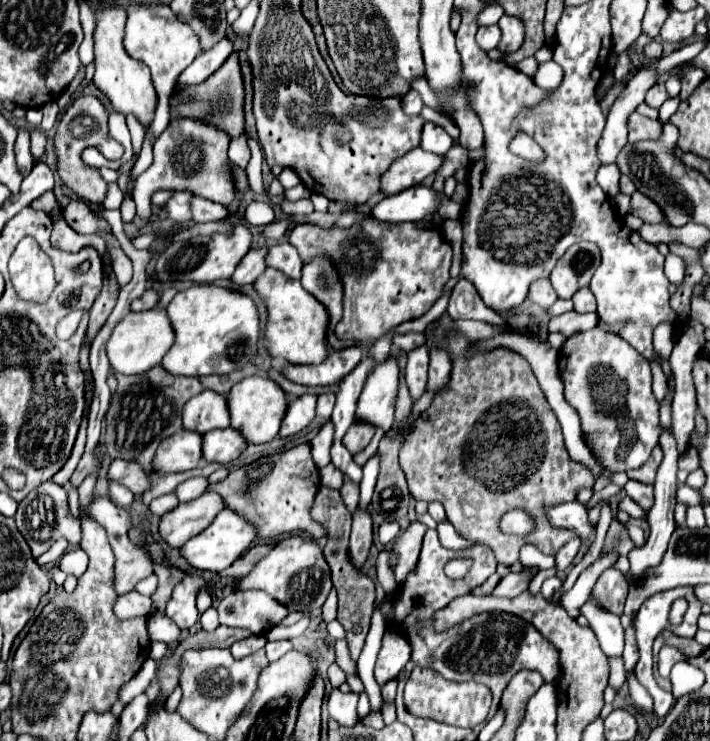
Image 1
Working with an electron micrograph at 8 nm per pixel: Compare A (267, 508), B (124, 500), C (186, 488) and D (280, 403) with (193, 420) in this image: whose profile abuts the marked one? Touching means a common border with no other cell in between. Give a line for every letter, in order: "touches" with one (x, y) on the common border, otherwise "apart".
A: apart
B: apart
C: apart
D: touches (228, 409)

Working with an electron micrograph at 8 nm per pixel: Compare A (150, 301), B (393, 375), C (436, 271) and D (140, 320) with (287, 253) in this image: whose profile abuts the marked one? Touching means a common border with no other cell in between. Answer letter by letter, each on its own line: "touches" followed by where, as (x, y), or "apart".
A: apart
B: apart
C: touches (295, 249)
D: apart

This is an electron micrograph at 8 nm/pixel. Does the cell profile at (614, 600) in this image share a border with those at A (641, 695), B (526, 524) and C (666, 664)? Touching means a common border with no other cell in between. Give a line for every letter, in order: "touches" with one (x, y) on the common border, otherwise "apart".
A: apart
B: apart
C: apart

